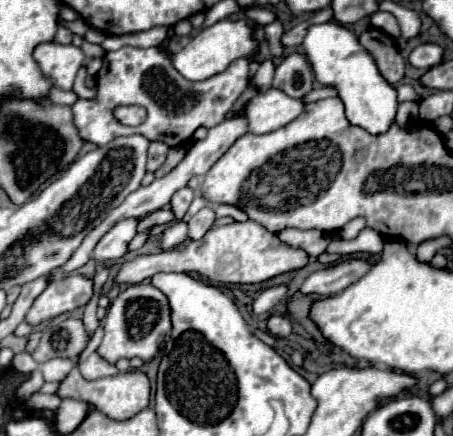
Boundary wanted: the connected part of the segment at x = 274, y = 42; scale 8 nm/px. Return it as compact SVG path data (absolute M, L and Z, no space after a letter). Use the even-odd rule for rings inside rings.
M279 18L265 26L265 36L267 36L267 42L269 42L269 48L271 48L273 56L281 56L281 52L283 52L283 46L281 46L283 32L285 30L283 30L283 24L281 24Z

